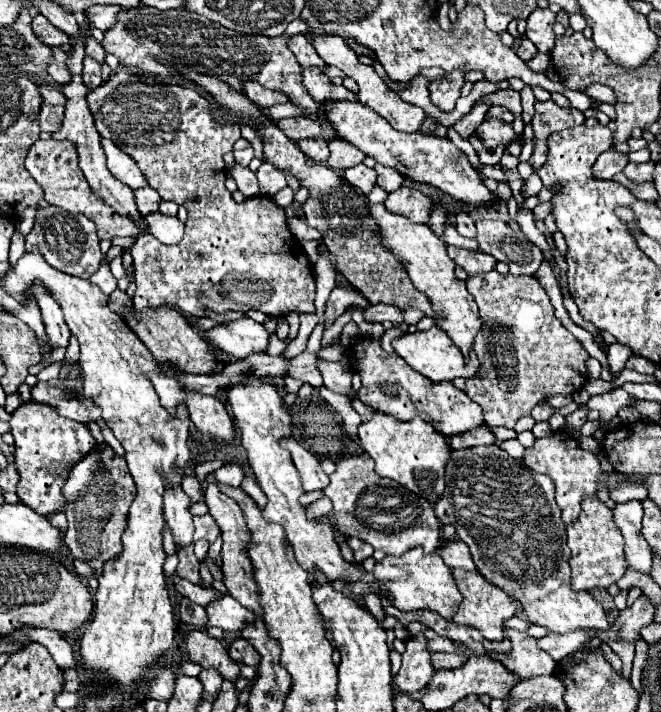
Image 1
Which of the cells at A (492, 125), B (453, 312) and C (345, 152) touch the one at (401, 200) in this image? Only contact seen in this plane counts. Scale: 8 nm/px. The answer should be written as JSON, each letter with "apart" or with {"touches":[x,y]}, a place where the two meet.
{"A":"apart","B":{"touches":[404,216]},"C":"apart"}

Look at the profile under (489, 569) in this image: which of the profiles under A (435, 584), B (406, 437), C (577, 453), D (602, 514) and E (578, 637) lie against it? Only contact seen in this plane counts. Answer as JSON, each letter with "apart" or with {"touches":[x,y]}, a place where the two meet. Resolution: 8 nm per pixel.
{"A":"apart","B":{"touches":[445,477]},"C":{"touches":[554,489]},"D":{"touches":[570,565]},"E":{"touches":[572,631]}}

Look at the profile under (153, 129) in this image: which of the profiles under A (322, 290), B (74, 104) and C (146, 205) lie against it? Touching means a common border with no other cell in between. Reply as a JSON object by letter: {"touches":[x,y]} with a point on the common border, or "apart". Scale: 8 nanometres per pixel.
{"A":{"touches":[315,288]},"B":{"touches":[92,115]},"C":{"touches":[155,189]}}

